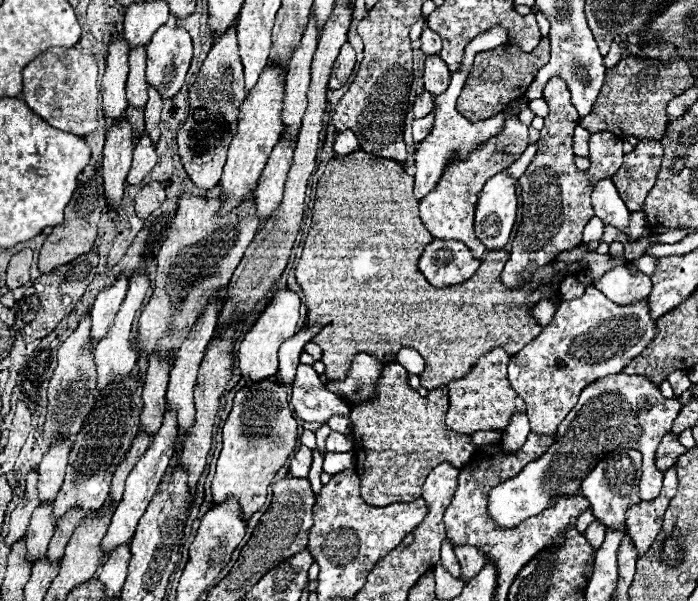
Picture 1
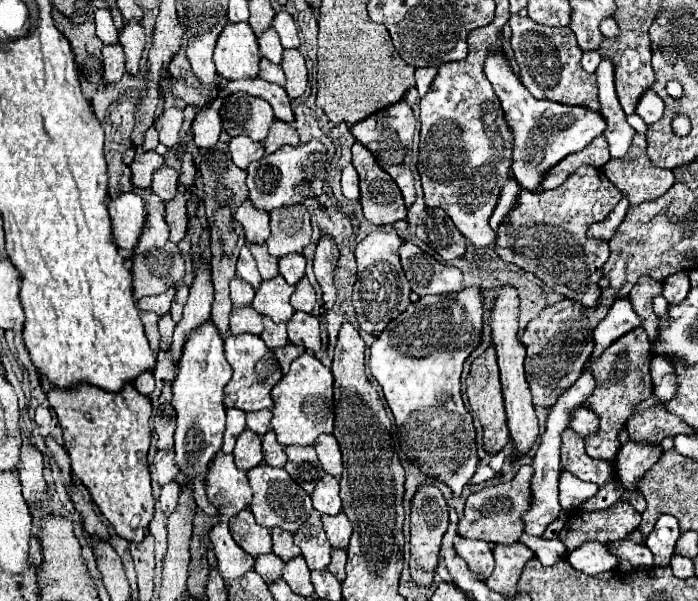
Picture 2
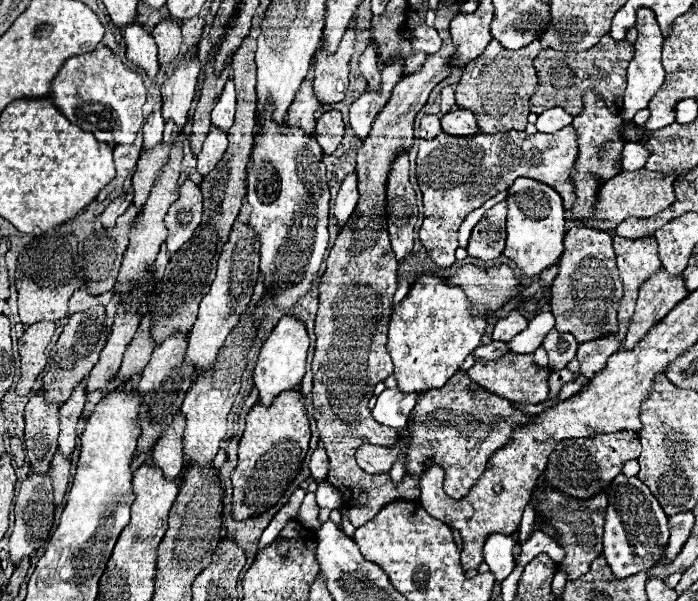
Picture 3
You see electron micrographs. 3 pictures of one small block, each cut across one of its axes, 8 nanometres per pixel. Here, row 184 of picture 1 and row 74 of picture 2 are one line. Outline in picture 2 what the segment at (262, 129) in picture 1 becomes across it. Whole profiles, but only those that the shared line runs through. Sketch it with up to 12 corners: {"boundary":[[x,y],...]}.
{"boundary":[[246,22],[226,24],[214,48],[226,80],[256,78],[260,52]]}

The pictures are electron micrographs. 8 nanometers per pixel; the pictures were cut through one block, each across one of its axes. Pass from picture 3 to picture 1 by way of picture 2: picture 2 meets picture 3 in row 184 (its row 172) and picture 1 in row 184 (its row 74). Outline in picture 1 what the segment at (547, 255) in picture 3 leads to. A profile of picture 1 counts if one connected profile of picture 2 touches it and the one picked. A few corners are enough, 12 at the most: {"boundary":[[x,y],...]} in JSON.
{"boundary":[[492,176],[478,196],[476,236],[488,250],[508,244],[516,180]]}

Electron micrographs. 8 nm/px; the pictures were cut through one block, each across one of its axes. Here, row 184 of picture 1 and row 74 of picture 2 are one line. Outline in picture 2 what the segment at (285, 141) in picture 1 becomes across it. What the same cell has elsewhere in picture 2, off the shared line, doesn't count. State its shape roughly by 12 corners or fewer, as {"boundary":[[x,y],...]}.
{"boundary":[[260,60],[262,80],[282,86],[286,80],[278,64]]}

